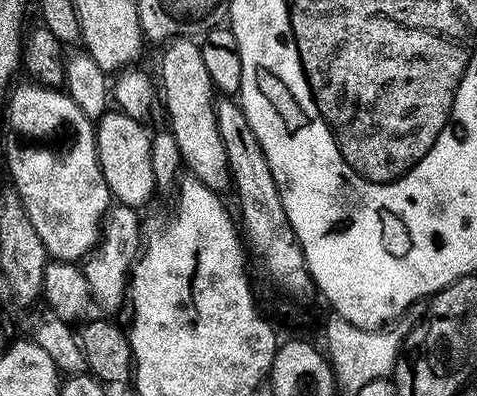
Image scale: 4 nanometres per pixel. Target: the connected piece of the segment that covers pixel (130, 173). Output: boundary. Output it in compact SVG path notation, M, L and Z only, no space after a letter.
M108 109L94 124L95 145L99 150L99 168L103 171L107 188L120 204L136 209L142 208L142 203L150 201L157 182L151 160L152 136L141 123L138 118L123 111Z

